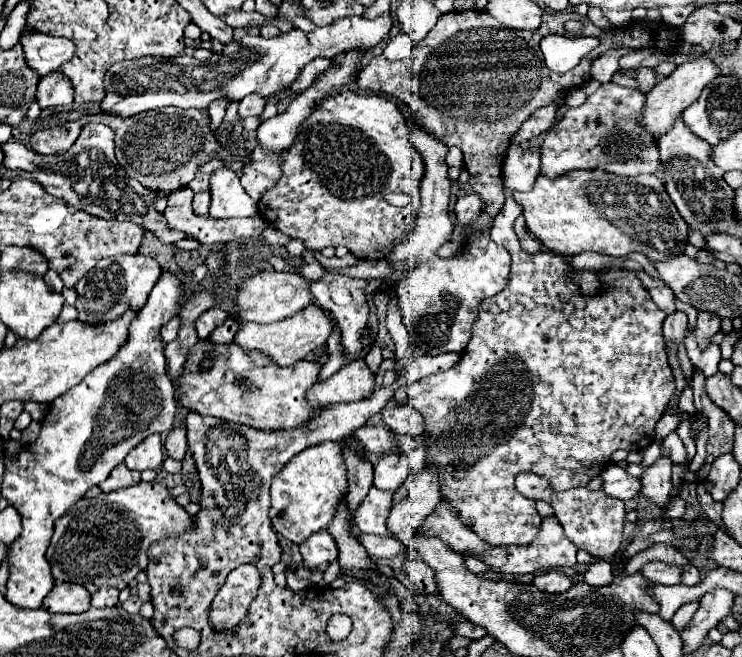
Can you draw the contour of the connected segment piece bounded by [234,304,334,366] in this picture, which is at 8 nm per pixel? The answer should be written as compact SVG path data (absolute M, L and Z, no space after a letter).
M310 304L304 310L296 312L294 316L288 316L284 320L272 322L272 324L252 324L252 322L244 322L236 336L234 342L244 350L244 352L252 352L252 350L260 350L264 352L268 358L274 360L274 364L278 366L290 366L298 360L304 360L308 354L312 354L314 348L326 346L326 340L332 332L332 322L326 318L326 314L316 306Z

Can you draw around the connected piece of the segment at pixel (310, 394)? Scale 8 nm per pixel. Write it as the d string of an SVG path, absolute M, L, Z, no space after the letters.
M364 360L350 362L342 366L334 376L328 380L316 382L306 390L306 400L312 408L338 404L338 402L356 402L362 398L372 396L376 378L368 372Z

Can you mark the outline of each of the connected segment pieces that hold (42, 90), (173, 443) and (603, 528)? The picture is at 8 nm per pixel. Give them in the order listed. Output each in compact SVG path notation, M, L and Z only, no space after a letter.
M50 72L48 76L40 78L36 90L36 102L40 108L56 108L56 106L70 106L72 104L72 84L60 76L60 72Z
M174 428L168 432L166 436L166 442L164 442L164 448L166 448L166 454L174 460L182 460L188 446L186 446L186 430L184 428Z
M523 472L517 475L515 488L528 499L550 502L550 506L554 508L556 518L560 520L566 536L580 550L586 550L588 554L592 554L594 558L600 558L600 560L610 560L612 556L616 556L622 550L622 544L626 540L626 534L624 534L624 516L626 516L624 502L604 496L600 490L590 492L586 488L572 488L572 490L564 490L564 492L555 492L548 486L543 488L540 482L544 482L543 477Z

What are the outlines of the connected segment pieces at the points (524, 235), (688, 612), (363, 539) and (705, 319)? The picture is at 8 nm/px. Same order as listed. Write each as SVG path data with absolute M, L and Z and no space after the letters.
M520 216L518 218L518 228L516 228L516 234L518 234L518 240L520 240L520 246L524 252L540 252L540 242L528 234L526 230L526 224L524 224L524 218Z
M688 602L688 604L680 606L680 608L678 608L678 612L676 612L676 614L674 614L674 618L672 618L674 628L678 630L678 628L688 626L688 624L690 624L690 620L692 620L692 616L694 616L694 612L696 612L696 608L698 608L698 602Z
M360 534L358 540L366 548L370 558L396 558L398 554L404 554L404 546L390 536Z
M698 312L698 322L696 322L694 332L698 338L700 350L704 350L708 346L708 338L714 336L716 332L720 332L720 318L710 314L710 312Z

